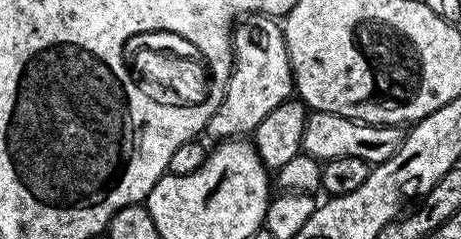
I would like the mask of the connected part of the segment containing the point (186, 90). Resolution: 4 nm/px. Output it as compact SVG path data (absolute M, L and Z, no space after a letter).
M138 32L129 35L119 49L119 61L123 63L124 72L128 77L134 78L138 86L146 86L146 94L150 98L162 98L162 102L194 102L194 106L186 106L186 110L198 110L206 106L206 102L214 102L214 66L210 58L204 56L204 60L196 62L184 62L184 58L178 58L178 52L174 52L174 37L176 32Z

